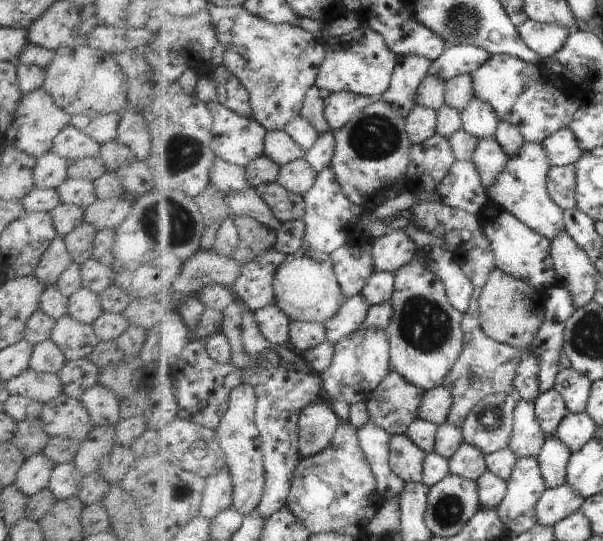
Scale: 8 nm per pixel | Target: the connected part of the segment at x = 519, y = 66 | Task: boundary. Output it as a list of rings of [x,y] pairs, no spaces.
[[[510,54],[493,55],[482,68],[472,75],[472,78],[474,78],[476,96],[480,100],[492,104],[502,121],[512,122],[519,126],[528,142],[542,143],[552,134],[570,128],[576,112],[583,105],[582,98],[580,98],[580,86],[574,81],[571,82],[560,73],[552,72],[546,63],[534,64],[534,62],[526,62],[526,60]]]

